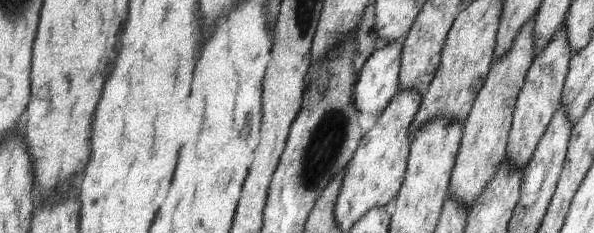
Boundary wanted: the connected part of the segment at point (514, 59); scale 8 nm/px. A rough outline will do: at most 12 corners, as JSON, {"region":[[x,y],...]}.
{"region":[[530,18],[489,66],[449,176],[469,209],[504,162],[534,58]]}

